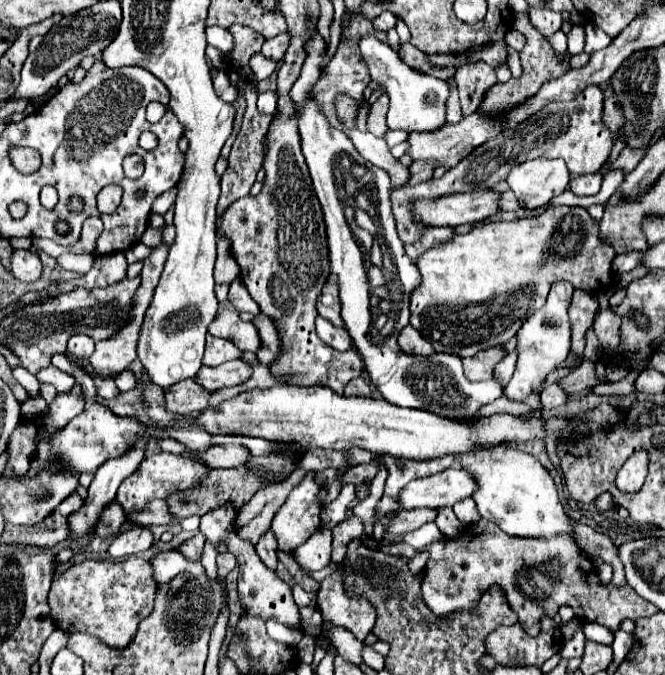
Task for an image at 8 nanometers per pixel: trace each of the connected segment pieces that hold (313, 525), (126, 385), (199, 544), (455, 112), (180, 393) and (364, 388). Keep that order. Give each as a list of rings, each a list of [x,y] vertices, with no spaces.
[[[314,472],[306,474],[302,484],[292,490],[292,494],[274,514],[272,532],[284,552],[292,552],[304,544],[320,528],[320,488],[322,486],[314,482]]]
[[[124,370],[122,374],[118,374],[118,378],[114,378],[114,382],[116,382],[116,388],[118,390],[122,390],[122,392],[128,392],[128,390],[132,390],[134,388],[134,374],[132,372],[128,372],[128,370]]]
[[[198,534],[198,536],[194,536],[194,538],[190,538],[188,542],[184,542],[182,544],[182,548],[180,548],[180,552],[186,556],[186,558],[190,558],[190,560],[198,560],[200,558],[200,554],[202,554],[202,548],[204,548],[204,536],[202,534]]]
[[[452,92],[450,98],[446,100],[446,120],[448,124],[456,124],[462,120],[462,112],[460,112],[460,104],[458,104],[458,94]]]
[[[194,380],[178,382],[166,388],[164,392],[166,392],[168,410],[176,414],[190,414],[202,410],[208,404],[208,392],[202,386],[198,386]]]
[[[352,380],[348,386],[346,386],[346,390],[344,390],[344,394],[346,396],[370,396],[372,394],[372,390],[370,390],[370,384],[366,382],[366,380]]]

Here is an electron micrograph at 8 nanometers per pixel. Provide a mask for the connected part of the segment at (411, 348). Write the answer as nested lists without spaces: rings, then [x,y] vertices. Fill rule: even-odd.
[[[410,324],[400,332],[398,336],[398,344],[406,354],[432,354],[432,346],[430,342],[426,342],[426,338],[422,338],[422,334],[418,334],[418,330],[414,330]]]

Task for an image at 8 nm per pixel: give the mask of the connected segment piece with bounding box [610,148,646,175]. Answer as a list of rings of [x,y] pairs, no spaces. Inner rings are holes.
[[[624,148],[622,154],[611,164],[610,170],[621,169],[627,175],[638,166],[638,162],[642,160],[644,154],[646,154],[646,148],[644,150],[636,150],[636,152],[630,150],[630,148]]]

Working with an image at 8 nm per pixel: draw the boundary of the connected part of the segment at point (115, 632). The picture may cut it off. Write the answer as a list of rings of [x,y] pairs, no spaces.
[[[132,556],[124,562],[112,562],[112,560],[100,560],[100,558],[86,558],[78,562],[76,566],[66,568],[64,572],[56,574],[52,580],[52,588],[48,594],[50,602],[50,618],[56,628],[64,632],[86,632],[96,638],[100,638],[106,646],[112,648],[126,648],[128,642],[134,638],[138,622],[150,614],[154,608],[154,596],[156,596],[156,582],[152,580],[152,568],[146,560]]]

